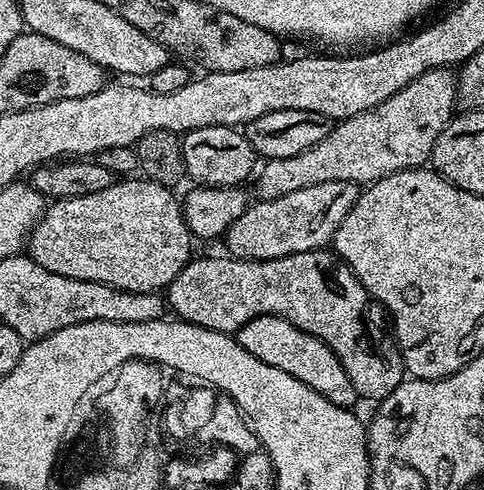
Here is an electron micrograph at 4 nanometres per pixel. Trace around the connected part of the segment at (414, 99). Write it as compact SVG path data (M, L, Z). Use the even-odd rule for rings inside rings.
M448 68L428 70L422 76L418 76L418 80L410 80L406 88L394 92L390 100L382 100L382 104L366 112L358 112L358 116L337 121L332 131L323 140L318 140L314 148L306 148L306 152L298 152L298 156L267 159L263 163L264 167L262 165L259 167L254 178L255 197L259 200L278 200L278 196L286 196L286 192L298 192L298 188L310 188L313 184L330 184L331 182L371 184L399 170L415 170L423 167L431 159L434 144L440 133L452 121L457 106L457 75Z

